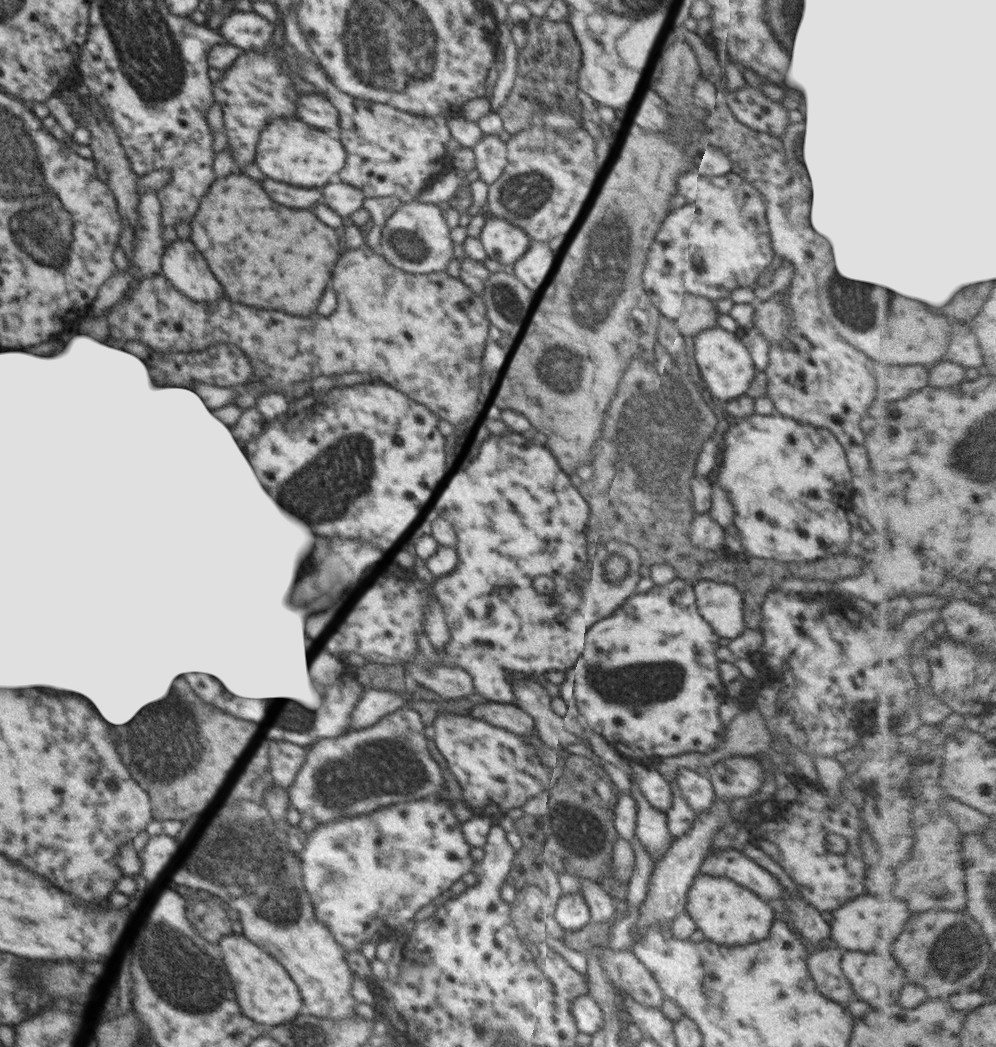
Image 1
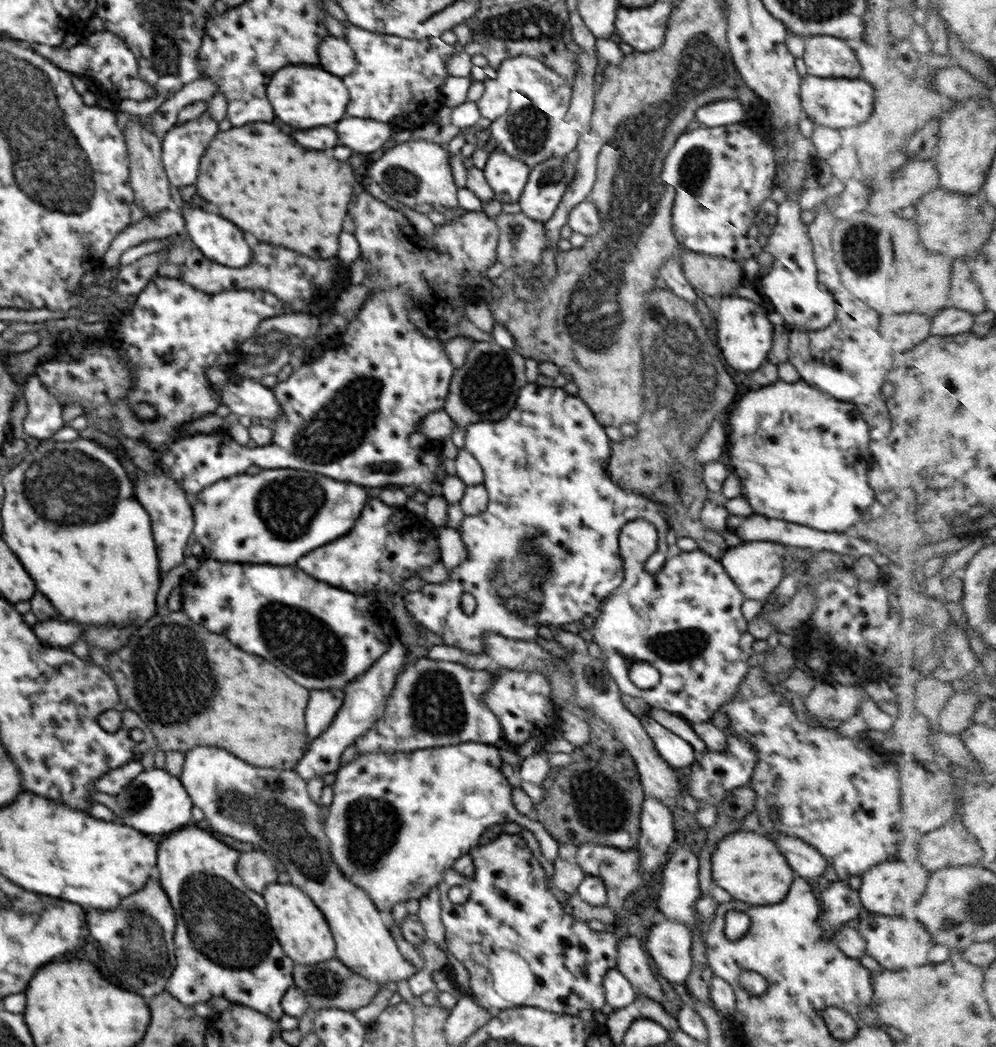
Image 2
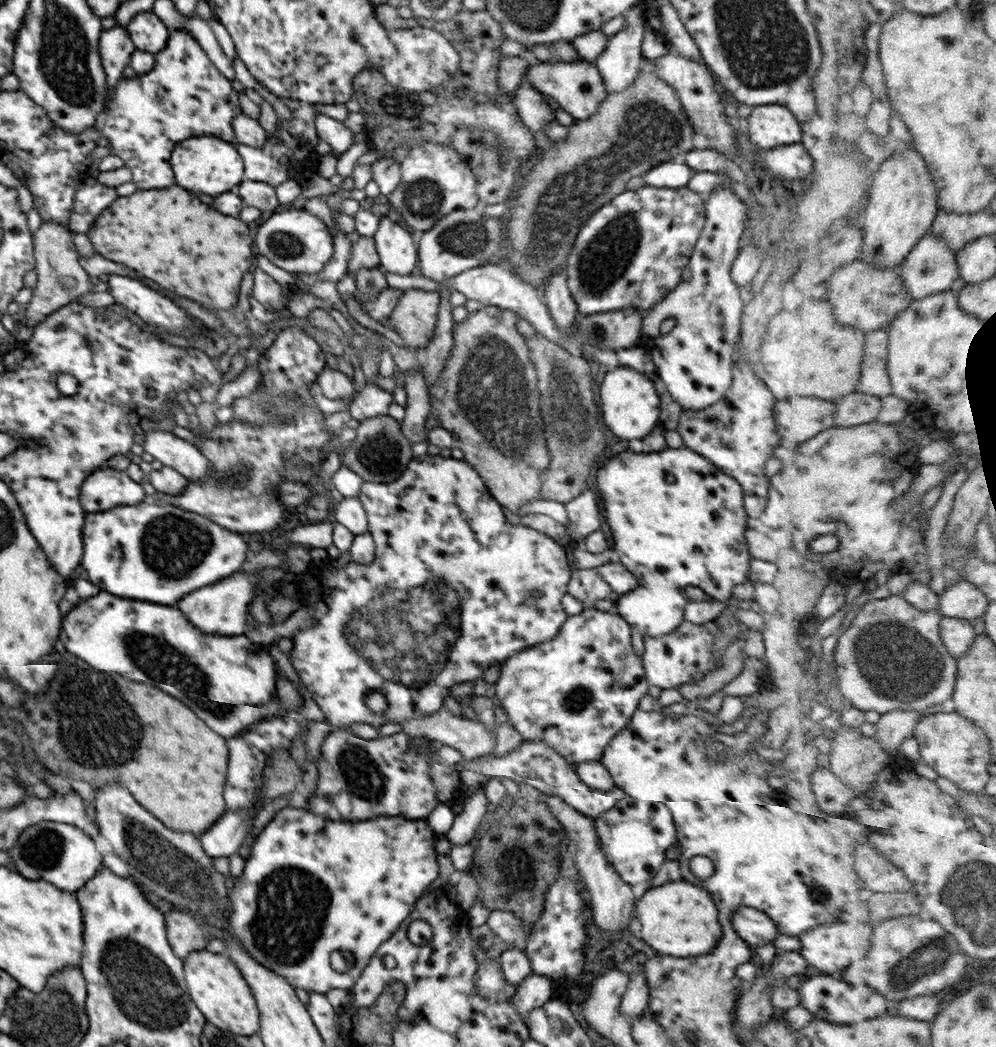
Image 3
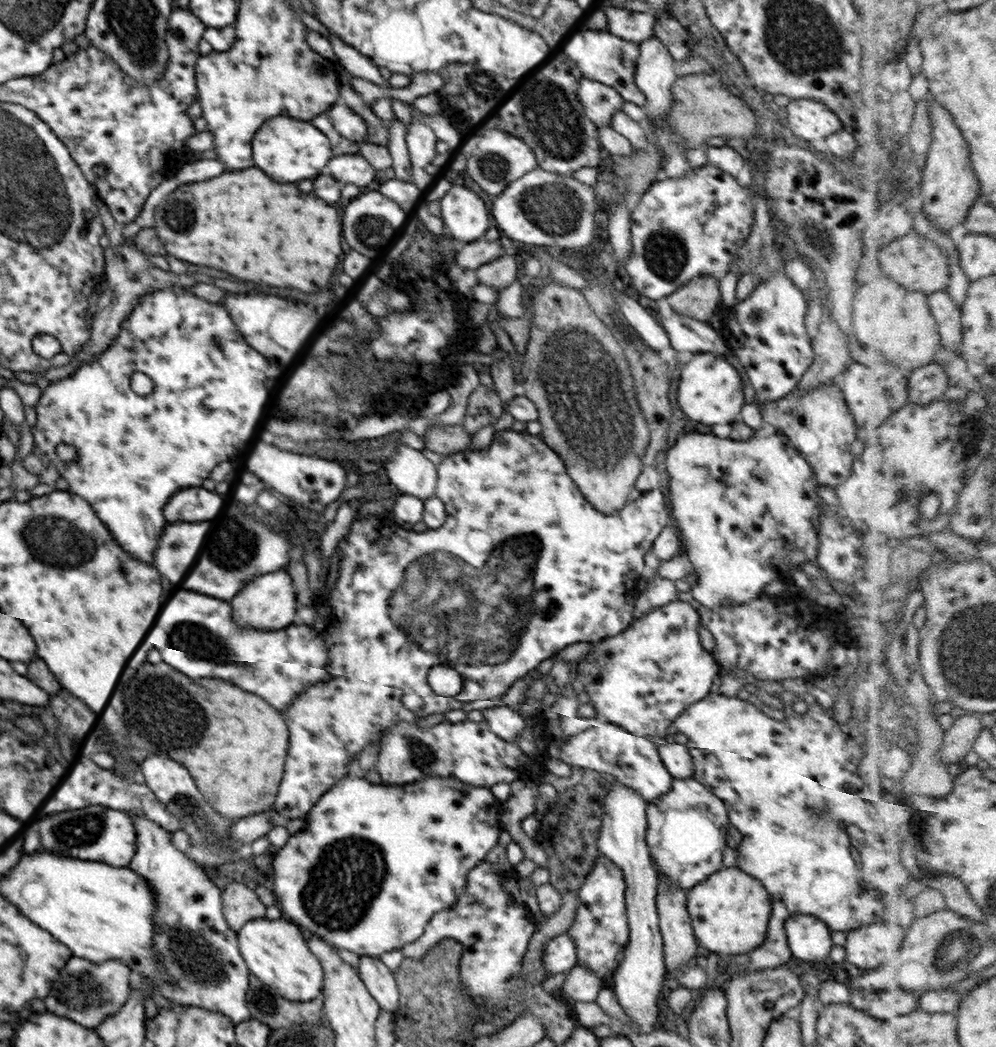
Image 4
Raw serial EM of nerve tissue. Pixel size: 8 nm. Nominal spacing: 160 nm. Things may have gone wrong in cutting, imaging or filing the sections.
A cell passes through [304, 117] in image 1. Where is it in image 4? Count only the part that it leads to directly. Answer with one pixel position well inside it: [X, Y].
[351, 127]

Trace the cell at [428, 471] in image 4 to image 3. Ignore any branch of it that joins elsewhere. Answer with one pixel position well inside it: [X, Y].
[350, 514]

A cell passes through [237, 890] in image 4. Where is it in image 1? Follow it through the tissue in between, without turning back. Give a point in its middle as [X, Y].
[208, 919]

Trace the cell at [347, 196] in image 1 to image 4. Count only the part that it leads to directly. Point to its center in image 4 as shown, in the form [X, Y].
[356, 170]

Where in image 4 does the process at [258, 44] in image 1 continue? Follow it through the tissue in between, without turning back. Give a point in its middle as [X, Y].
[213, 4]

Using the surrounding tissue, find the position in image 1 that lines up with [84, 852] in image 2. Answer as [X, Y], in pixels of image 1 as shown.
[76, 917]

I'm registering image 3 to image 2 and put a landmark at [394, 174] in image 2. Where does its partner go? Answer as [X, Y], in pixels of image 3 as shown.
[290, 241]

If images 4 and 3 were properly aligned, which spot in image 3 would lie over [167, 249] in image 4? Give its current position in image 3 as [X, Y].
[88, 255]

